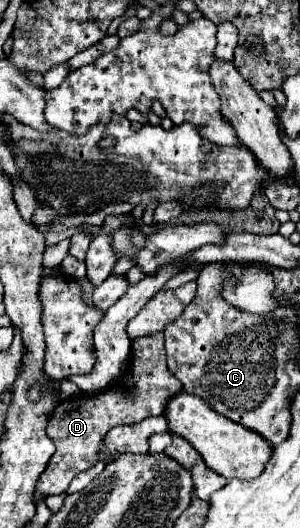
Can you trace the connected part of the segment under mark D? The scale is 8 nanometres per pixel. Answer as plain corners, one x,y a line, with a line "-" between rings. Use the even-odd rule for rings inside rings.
163,334
147,336
145,340
133,340
131,344
131,370
137,382
137,388
133,392
127,392
125,388
109,388
101,394
93,396
79,396
73,400
65,400
55,408
55,414
47,426
49,438
55,442
57,452
49,460
45,472
41,474
35,492
33,502
37,504
39,498
47,498
51,494
61,494
67,490
69,482
79,474
89,470
97,464
97,448
101,446
101,440
107,436
111,428
117,424
135,424
149,416
161,416
165,412
167,400
181,392
181,382
169,374
165,364
165,350
163,350

